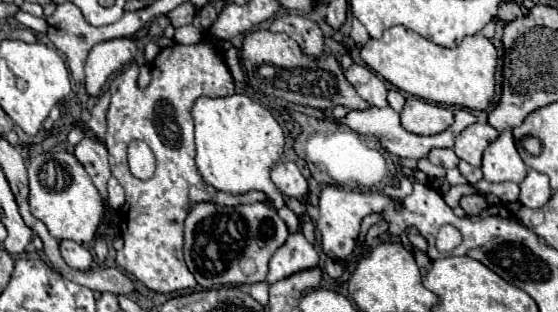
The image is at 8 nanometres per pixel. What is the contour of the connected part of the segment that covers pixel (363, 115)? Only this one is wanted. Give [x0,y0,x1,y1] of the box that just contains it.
[340,107,476,159]

